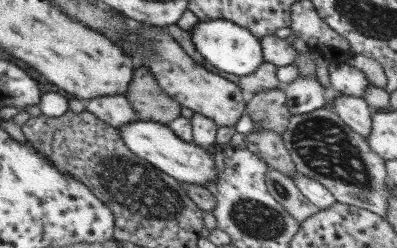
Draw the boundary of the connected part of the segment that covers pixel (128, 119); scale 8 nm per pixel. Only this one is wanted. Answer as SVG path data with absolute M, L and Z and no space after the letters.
M123 94L90 99L87 110L117 129L140 119L133 104Z

